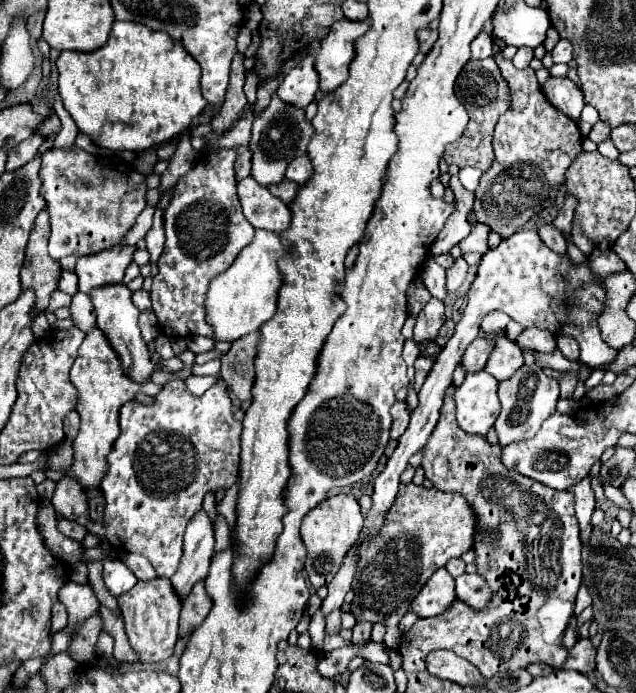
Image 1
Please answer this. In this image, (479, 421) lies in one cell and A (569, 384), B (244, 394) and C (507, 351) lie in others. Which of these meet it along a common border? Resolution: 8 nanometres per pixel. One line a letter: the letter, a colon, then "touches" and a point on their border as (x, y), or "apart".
A: apart
B: apart
C: touches (491, 375)

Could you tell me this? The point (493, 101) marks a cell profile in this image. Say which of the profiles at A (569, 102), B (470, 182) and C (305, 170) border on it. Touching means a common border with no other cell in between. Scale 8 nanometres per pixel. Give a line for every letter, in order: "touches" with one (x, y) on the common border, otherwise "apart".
A: apart
B: touches (473, 167)
C: apart

